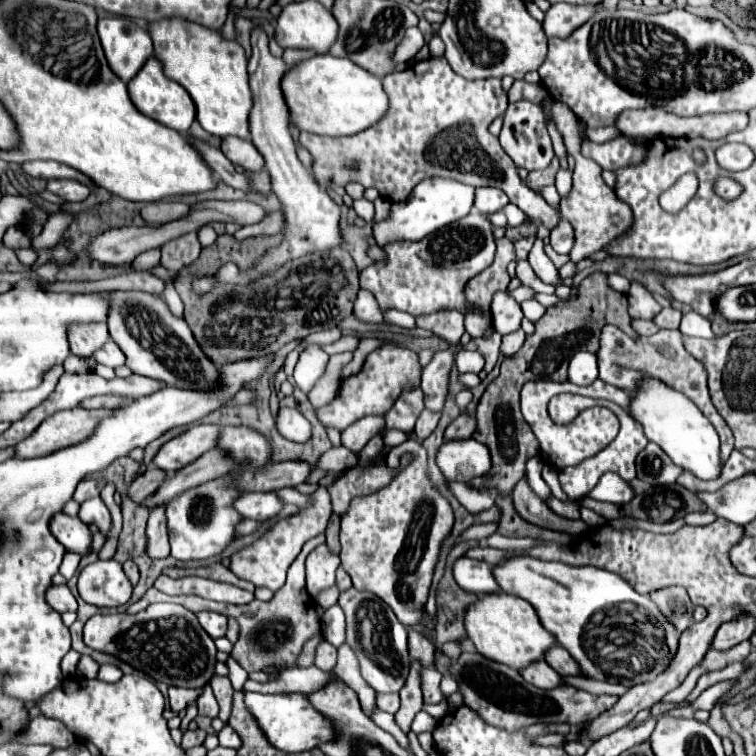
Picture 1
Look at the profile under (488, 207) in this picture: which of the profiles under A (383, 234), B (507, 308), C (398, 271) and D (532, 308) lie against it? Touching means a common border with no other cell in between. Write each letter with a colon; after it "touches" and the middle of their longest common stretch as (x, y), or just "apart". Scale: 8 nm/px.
A: touches (473, 198)
B: apart
C: touches (481, 212)
D: apart

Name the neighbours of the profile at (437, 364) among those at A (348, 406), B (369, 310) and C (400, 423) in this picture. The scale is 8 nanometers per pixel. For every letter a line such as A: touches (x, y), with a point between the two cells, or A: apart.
A: touches (420, 377)
B: apart
C: touches (423, 396)

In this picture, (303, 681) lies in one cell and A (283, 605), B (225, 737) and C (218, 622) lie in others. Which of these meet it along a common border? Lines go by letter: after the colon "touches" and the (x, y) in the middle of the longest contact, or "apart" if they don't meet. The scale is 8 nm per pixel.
A: touches (288, 668)
B: apart
C: apart

